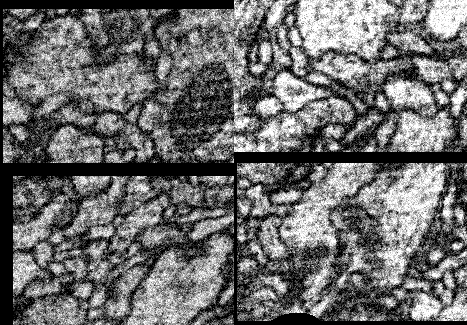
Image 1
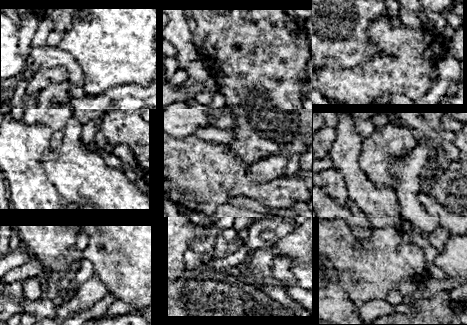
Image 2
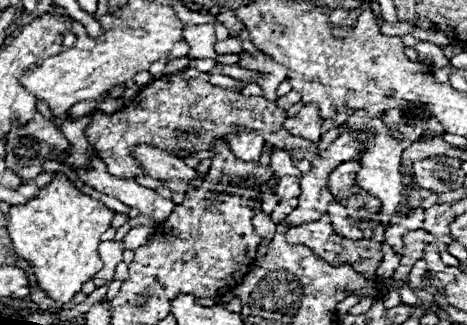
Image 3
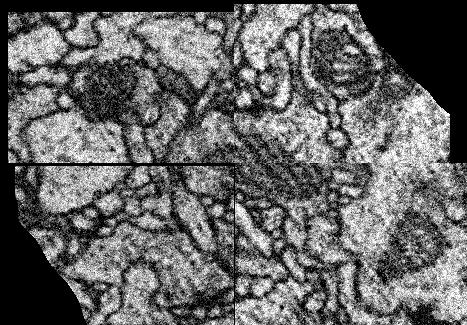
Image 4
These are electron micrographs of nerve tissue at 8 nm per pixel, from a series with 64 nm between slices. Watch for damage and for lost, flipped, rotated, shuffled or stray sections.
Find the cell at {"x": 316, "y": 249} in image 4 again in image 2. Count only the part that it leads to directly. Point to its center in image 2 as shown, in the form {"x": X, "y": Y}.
{"x": 326, "y": 210}

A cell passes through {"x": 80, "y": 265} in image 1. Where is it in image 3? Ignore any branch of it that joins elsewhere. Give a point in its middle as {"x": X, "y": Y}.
{"x": 328, "y": 70}

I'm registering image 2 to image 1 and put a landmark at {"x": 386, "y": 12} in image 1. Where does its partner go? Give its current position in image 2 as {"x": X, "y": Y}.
{"x": 71, "y": 51}

